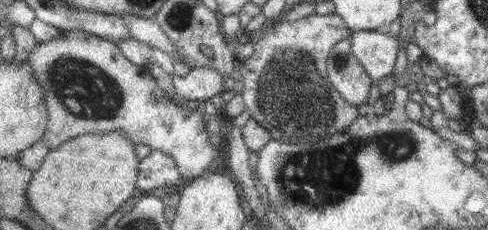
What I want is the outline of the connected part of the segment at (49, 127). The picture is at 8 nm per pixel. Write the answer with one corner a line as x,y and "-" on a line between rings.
81,29
63,32
57,39
39,43
31,49
26,58
31,74
39,82
45,100
47,123
42,135
43,142
47,144
47,151
57,148
61,142
85,133
105,134
109,130
119,129
133,145
141,143
149,149
165,153
173,159
178,169
180,179
175,188
177,195
181,195
185,181
205,173
209,163
222,155
221,149
215,148
205,132
205,119
199,109
188,109
171,104
165,93
149,75
145,66
133,65
127,61
115,47
114,43
89,35

